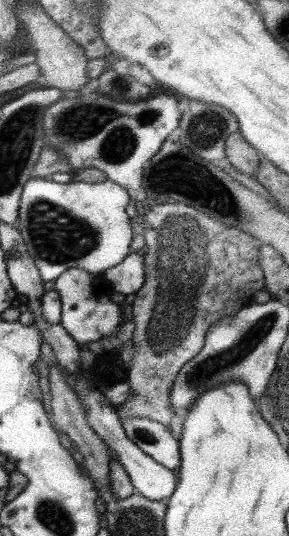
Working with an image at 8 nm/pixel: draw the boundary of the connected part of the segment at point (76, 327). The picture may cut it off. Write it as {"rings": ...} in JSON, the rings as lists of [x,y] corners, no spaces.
{"rings":[[[72,267],[64,271],[54,280],[54,290],[61,297],[61,320],[60,325],[79,345],[87,342],[95,342],[110,338],[112,334],[120,331],[125,324],[122,306],[110,300],[112,288],[105,278],[98,275],[90,275],[84,269]]]}

